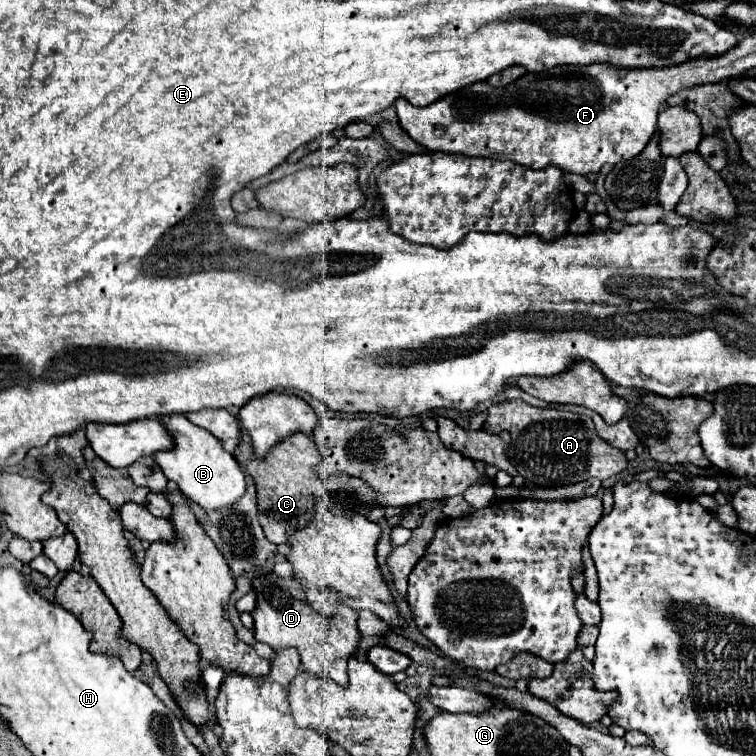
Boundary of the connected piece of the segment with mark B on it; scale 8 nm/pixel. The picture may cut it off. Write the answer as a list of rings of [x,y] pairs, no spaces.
[[[185,414],[161,416],[159,420],[171,434],[173,448],[157,452],[157,454],[153,454],[153,458],[161,466],[163,474],[169,480],[173,480],[189,500],[197,502],[199,506],[203,506],[203,510],[209,512],[209,510],[219,510],[219,508],[231,506],[233,502],[237,502],[243,496],[245,474],[243,474],[241,466],[237,464],[237,460],[227,450],[223,450],[221,442],[217,438],[213,438],[211,432],[207,432],[199,426],[193,426]]]

